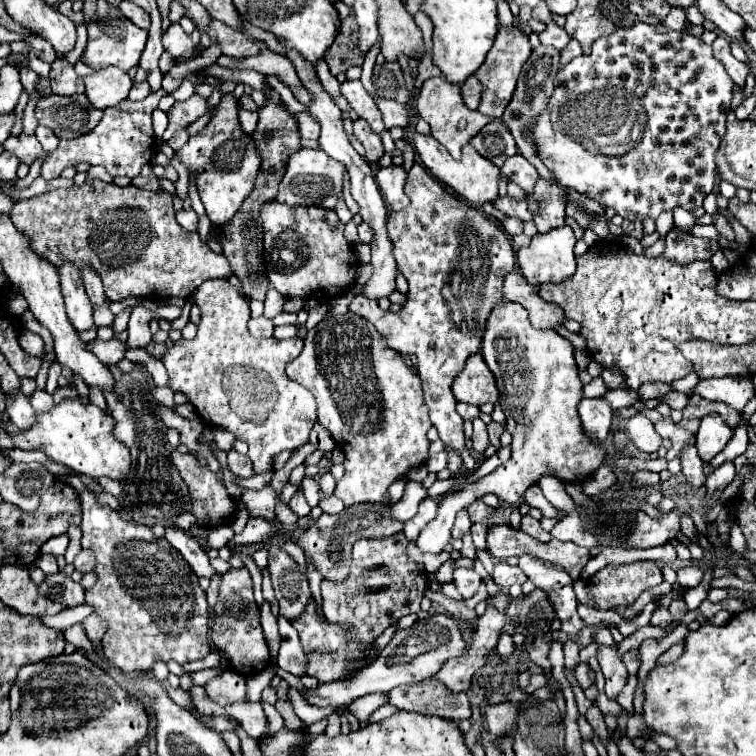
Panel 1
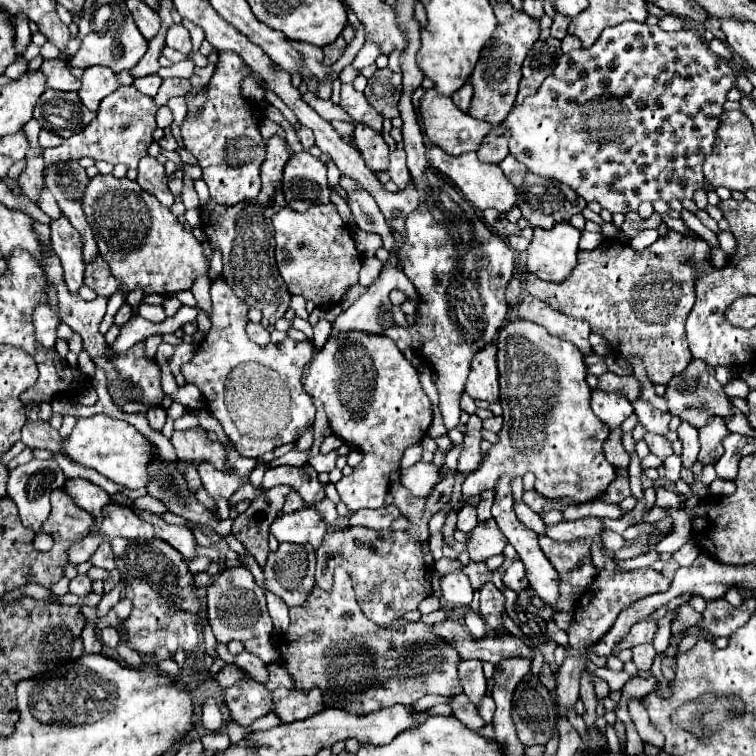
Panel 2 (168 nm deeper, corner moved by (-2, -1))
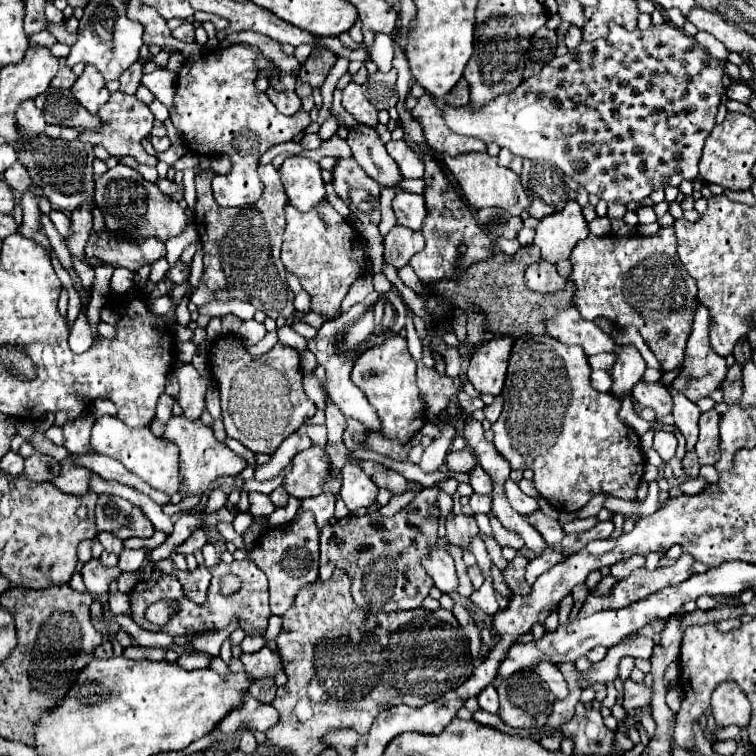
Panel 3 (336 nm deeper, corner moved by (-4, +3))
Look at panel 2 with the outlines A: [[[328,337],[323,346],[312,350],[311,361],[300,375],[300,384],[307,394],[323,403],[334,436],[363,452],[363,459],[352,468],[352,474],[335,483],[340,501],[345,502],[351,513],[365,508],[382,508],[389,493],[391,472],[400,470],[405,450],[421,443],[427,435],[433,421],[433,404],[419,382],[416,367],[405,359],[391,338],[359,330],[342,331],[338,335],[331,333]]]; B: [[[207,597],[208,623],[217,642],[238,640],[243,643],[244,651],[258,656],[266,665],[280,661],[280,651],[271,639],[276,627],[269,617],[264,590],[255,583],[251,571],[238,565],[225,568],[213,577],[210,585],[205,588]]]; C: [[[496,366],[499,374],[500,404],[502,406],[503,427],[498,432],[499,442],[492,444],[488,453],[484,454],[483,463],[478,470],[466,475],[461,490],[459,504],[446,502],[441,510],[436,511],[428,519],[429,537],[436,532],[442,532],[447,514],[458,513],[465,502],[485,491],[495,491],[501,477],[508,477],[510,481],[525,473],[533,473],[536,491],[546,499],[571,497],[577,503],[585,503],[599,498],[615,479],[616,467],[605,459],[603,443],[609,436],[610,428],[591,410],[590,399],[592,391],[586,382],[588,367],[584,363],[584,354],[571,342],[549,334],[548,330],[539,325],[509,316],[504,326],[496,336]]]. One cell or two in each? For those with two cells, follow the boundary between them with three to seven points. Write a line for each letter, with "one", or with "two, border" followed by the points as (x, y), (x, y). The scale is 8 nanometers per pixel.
A: one
B: one
C: one

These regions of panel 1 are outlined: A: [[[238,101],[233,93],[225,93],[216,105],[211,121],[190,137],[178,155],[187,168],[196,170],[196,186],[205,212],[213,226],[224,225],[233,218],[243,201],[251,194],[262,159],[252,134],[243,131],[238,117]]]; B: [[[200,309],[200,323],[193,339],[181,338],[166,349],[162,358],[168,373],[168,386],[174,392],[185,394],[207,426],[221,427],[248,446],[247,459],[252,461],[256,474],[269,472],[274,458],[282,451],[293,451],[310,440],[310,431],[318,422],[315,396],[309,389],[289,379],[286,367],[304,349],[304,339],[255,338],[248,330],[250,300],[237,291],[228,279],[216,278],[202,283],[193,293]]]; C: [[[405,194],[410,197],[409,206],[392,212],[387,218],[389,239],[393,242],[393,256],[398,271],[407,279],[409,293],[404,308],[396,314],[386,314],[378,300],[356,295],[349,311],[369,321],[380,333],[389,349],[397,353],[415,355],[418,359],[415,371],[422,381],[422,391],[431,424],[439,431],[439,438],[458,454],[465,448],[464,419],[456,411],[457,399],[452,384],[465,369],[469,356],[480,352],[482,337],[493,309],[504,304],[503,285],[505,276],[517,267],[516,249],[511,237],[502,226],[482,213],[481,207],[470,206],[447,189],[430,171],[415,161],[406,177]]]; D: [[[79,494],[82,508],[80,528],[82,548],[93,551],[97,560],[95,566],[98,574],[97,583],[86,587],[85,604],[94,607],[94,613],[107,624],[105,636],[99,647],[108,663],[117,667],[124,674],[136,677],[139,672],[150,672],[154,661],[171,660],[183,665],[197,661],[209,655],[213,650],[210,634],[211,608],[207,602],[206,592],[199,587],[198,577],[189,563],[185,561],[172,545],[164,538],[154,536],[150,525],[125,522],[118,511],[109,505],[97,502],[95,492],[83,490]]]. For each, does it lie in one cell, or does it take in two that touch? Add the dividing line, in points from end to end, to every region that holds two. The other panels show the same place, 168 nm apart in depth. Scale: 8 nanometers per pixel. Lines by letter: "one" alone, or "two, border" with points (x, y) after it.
A: one
B: one
C: one
D: one

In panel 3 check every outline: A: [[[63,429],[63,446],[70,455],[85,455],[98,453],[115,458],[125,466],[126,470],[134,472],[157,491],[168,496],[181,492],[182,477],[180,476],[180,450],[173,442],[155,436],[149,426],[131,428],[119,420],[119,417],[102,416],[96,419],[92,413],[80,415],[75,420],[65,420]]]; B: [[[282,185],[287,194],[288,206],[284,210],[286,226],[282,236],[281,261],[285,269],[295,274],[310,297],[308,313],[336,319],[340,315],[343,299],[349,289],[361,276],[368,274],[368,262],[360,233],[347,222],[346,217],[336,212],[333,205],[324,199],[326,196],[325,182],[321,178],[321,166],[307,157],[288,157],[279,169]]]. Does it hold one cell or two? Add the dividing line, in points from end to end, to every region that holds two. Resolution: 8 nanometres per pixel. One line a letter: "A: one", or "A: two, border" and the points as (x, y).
A: two, border (95, 418), (89, 437), (89, 445), (94, 452)
B: two, border (324, 199), (307, 211), (300, 211), (296, 207), (288, 205)

